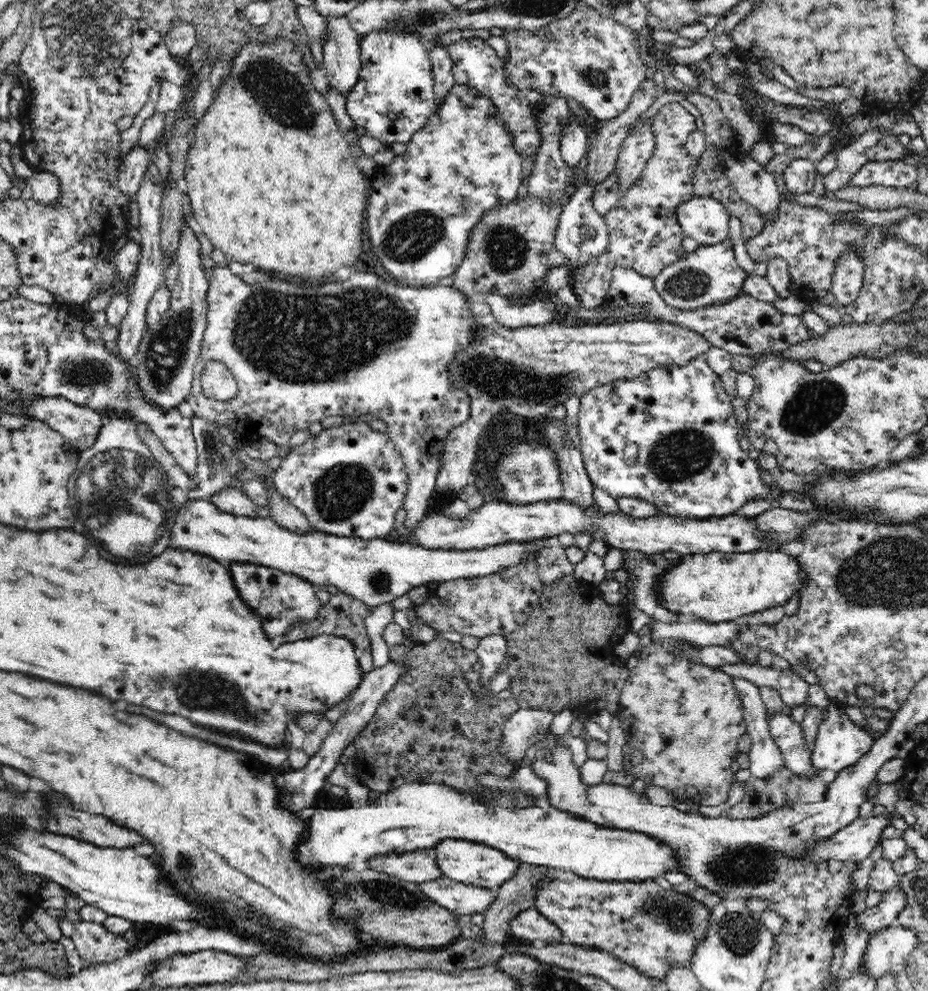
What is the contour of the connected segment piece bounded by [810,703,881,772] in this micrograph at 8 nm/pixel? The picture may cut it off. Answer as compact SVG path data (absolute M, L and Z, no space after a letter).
M831 703L826 712L827 717L824 724L820 726L818 738L810 746L814 748L811 762L812 766L819 769L840 772L864 759L864 756L867 756L876 747L881 734L873 731L866 724L854 722L841 704Z

